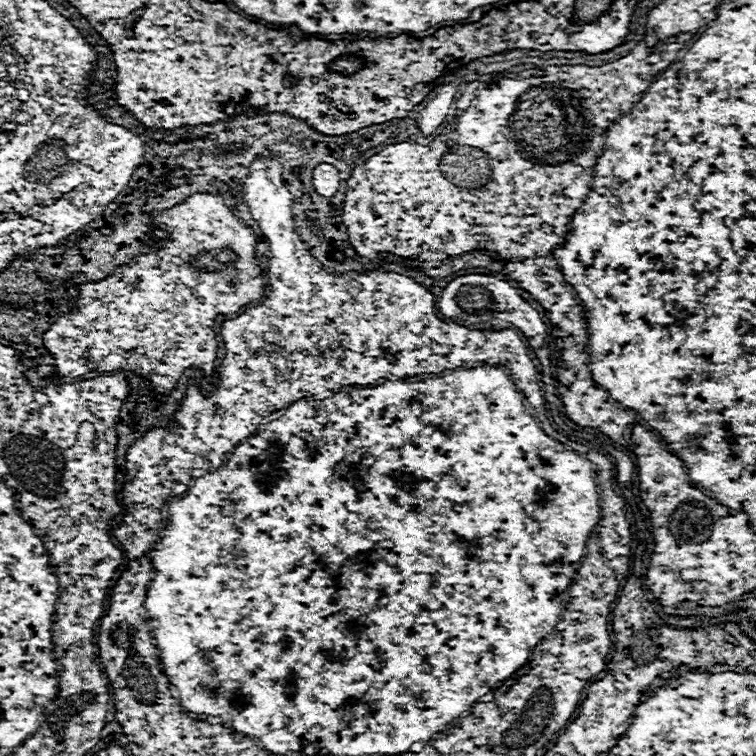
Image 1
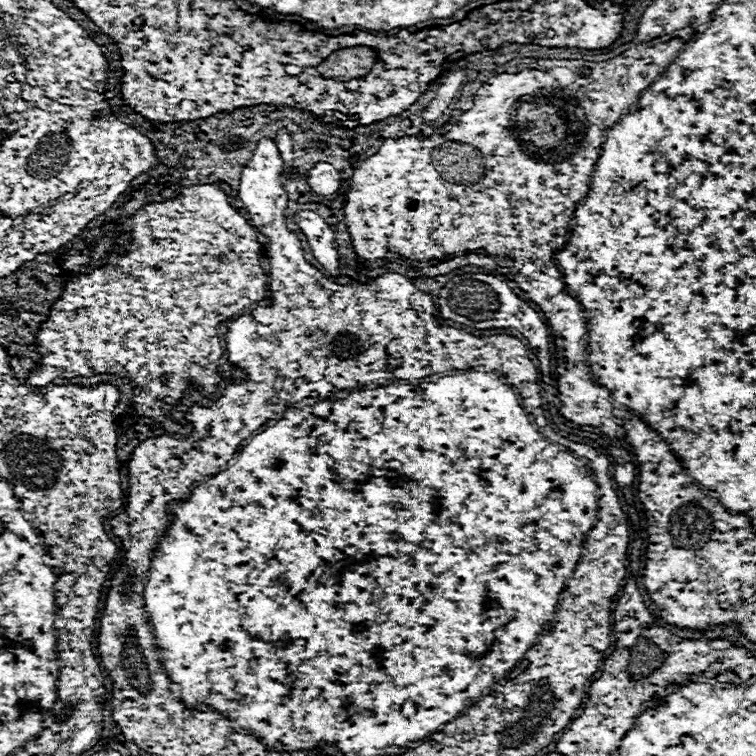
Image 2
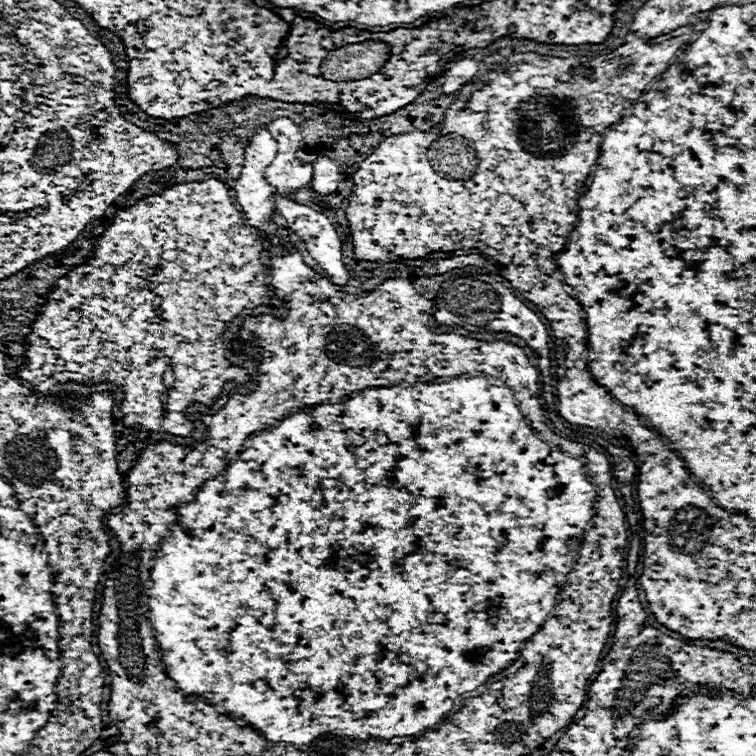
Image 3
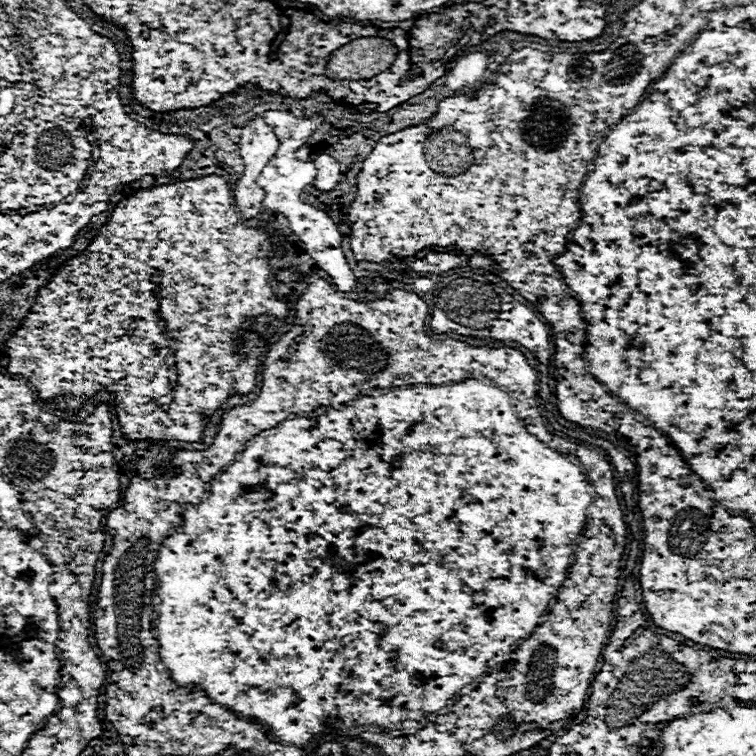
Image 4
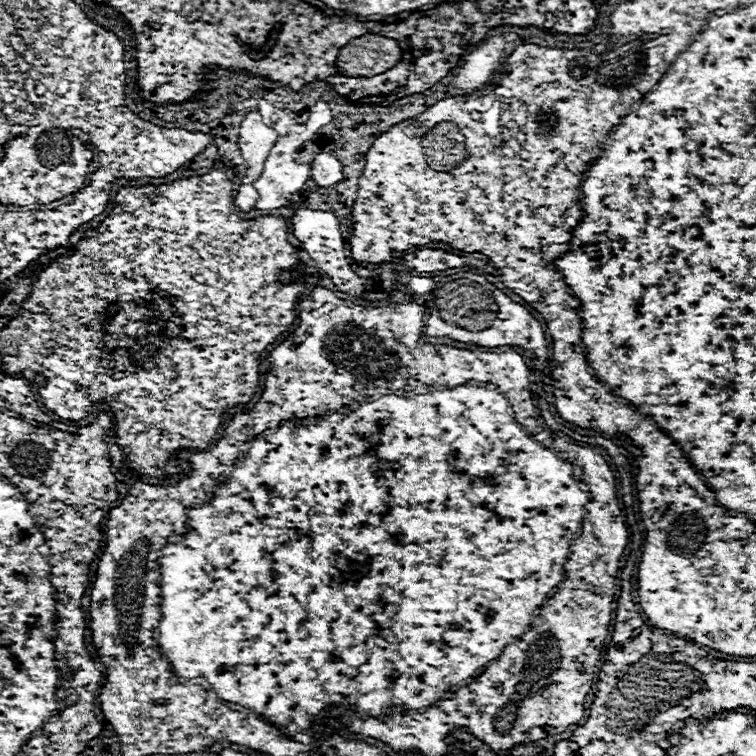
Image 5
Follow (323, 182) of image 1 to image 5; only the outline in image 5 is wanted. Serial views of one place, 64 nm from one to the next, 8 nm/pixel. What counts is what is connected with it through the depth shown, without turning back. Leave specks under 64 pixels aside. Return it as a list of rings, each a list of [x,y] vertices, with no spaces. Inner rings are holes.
[[[318,154],[312,162],[312,180],[322,188],[336,186],[344,180],[342,162],[330,154]]]

